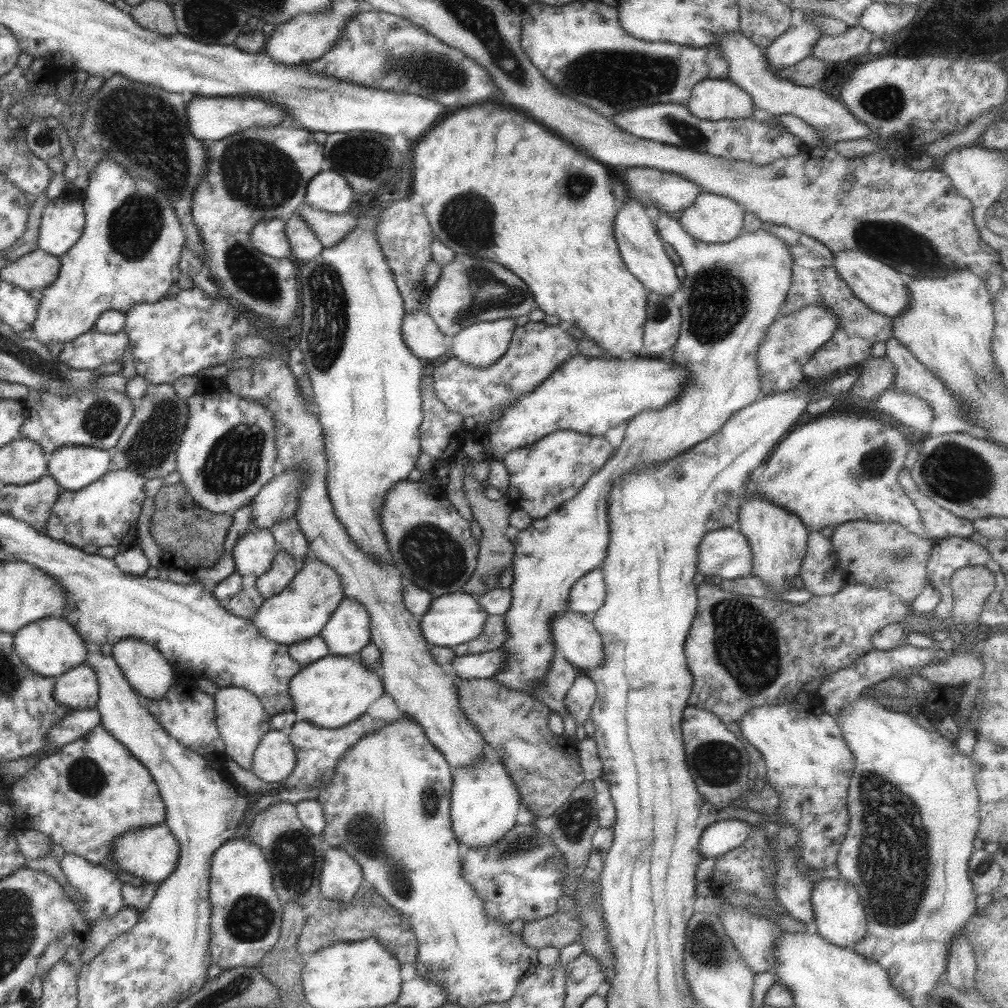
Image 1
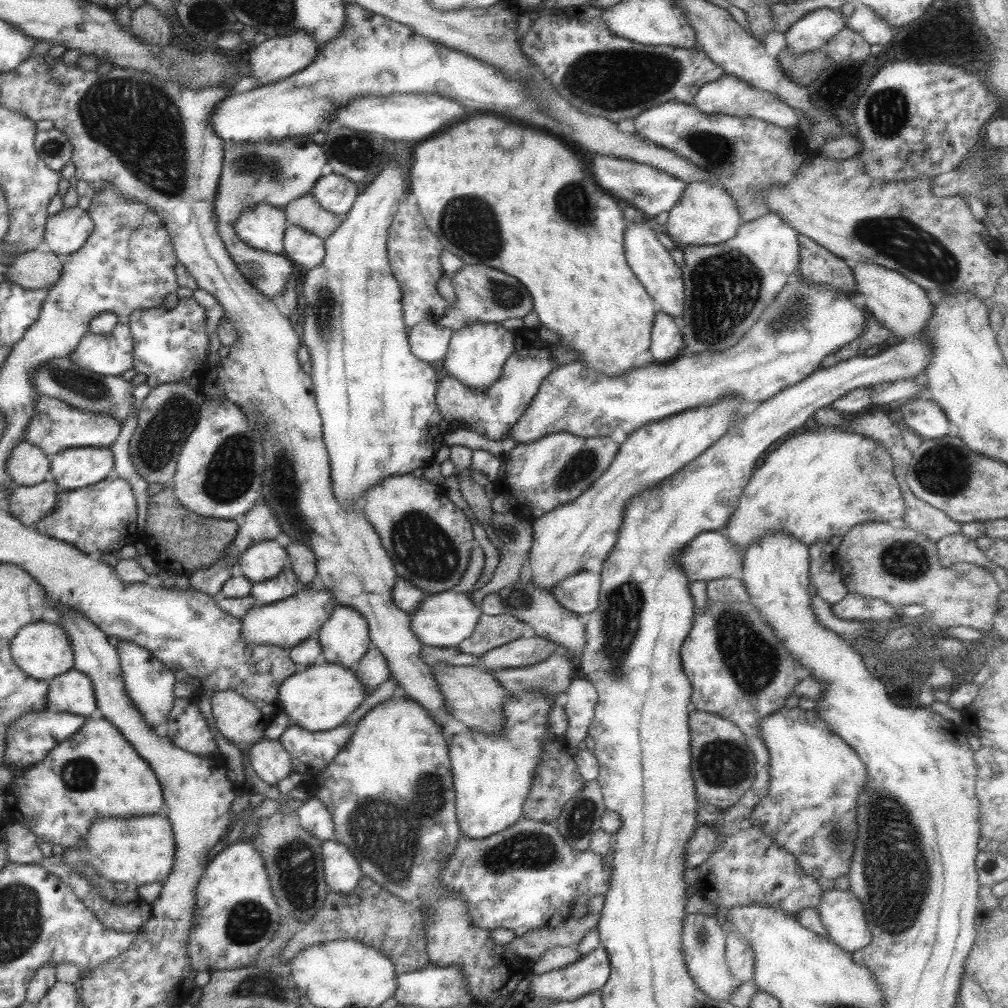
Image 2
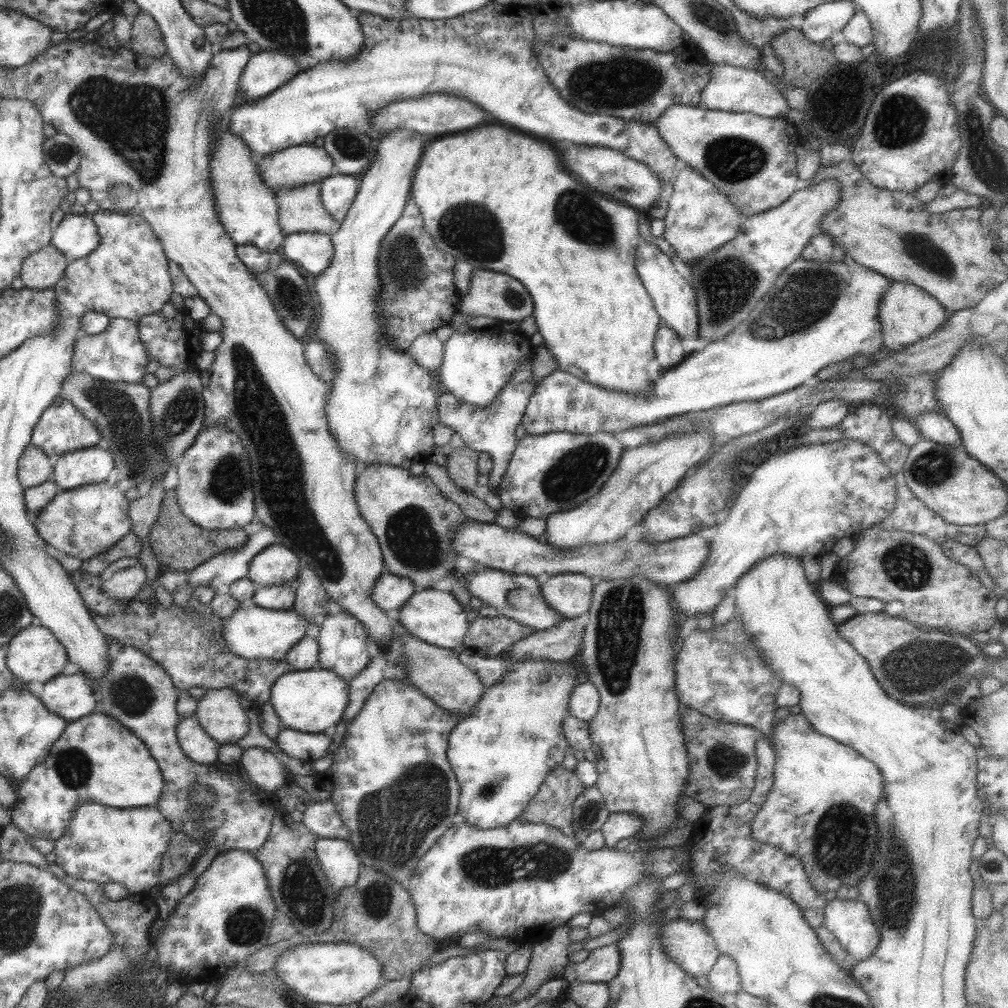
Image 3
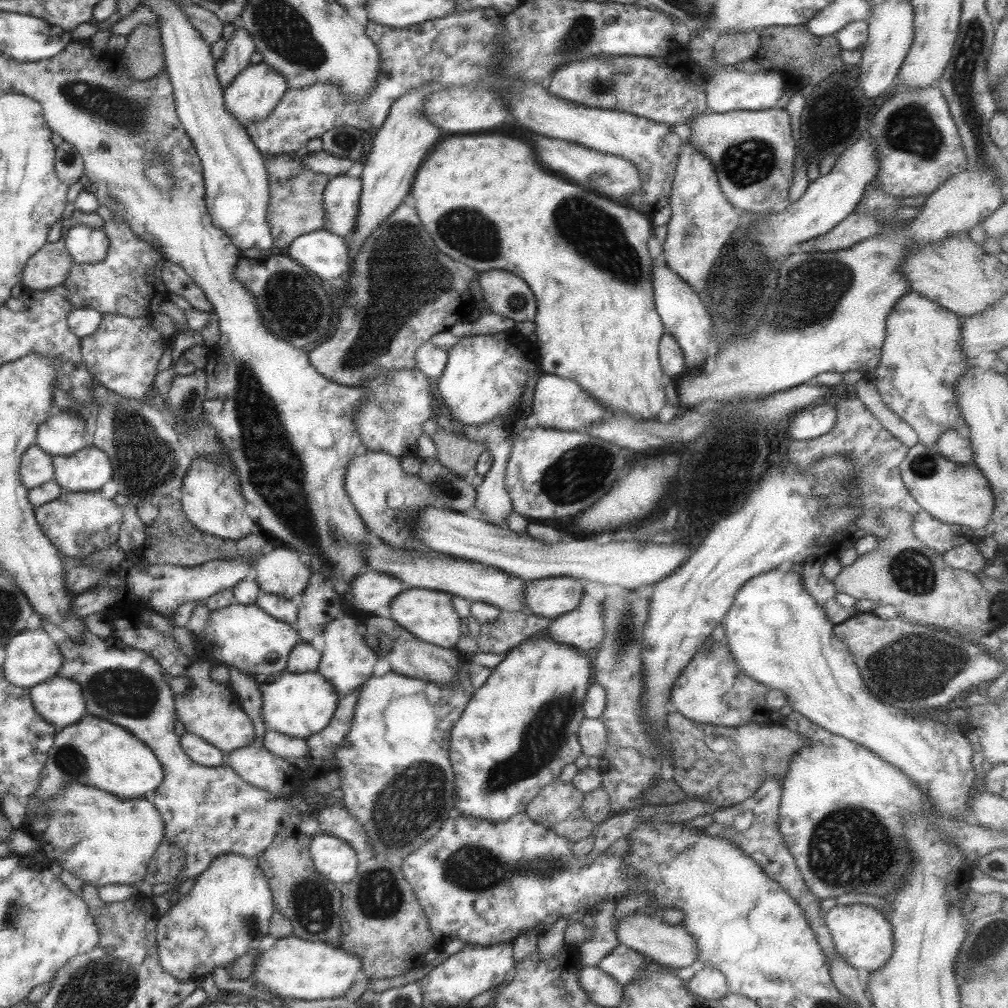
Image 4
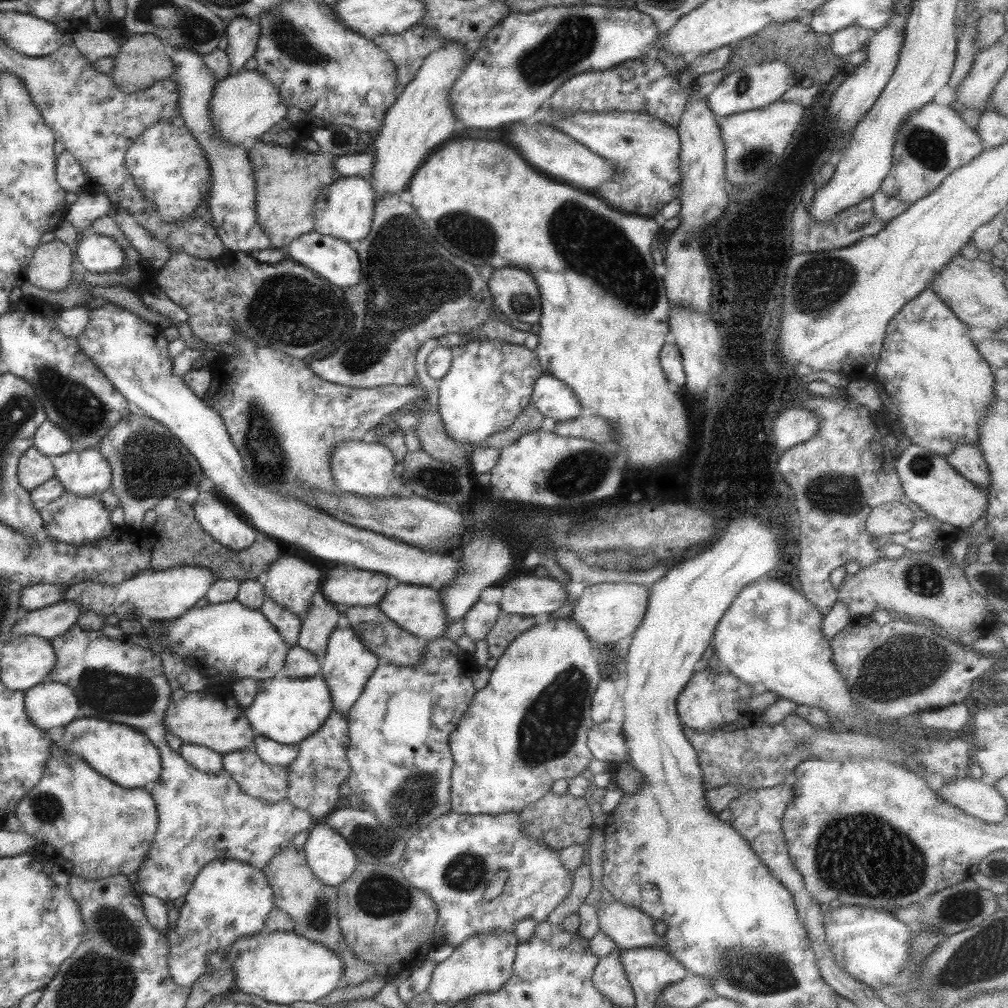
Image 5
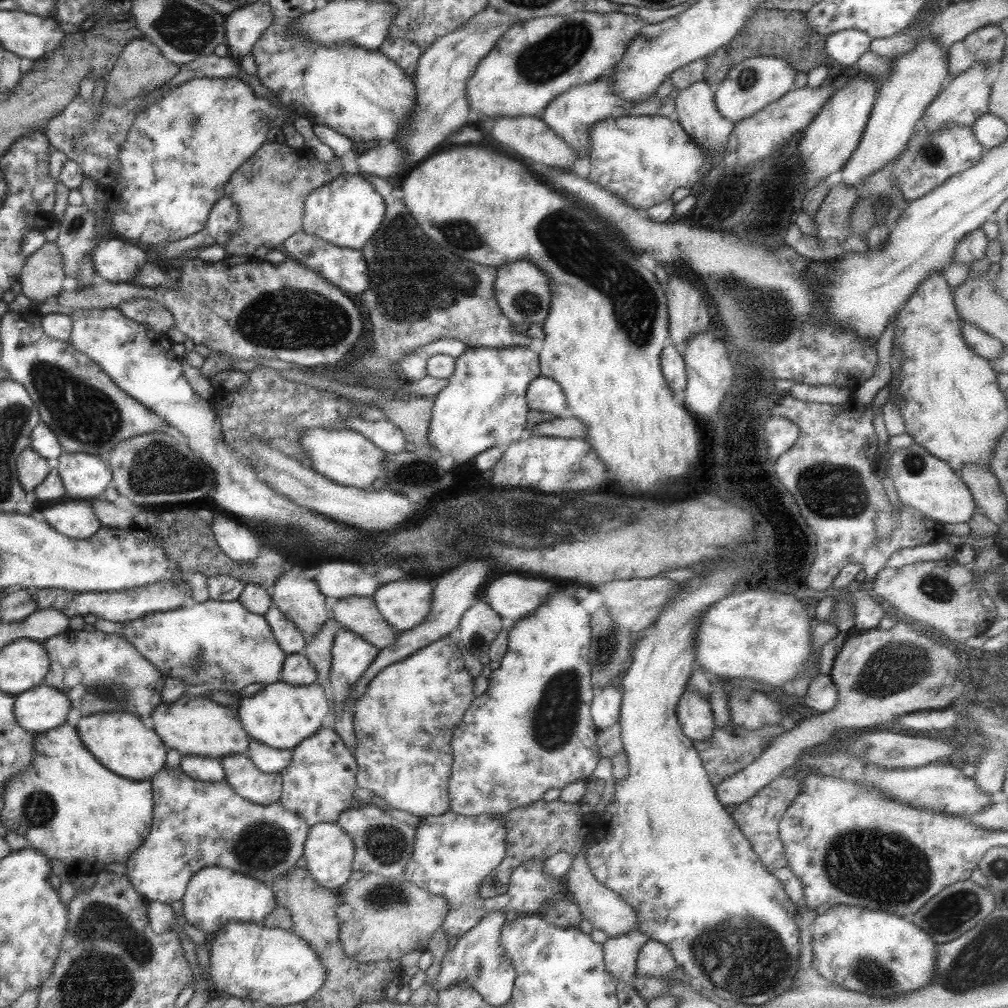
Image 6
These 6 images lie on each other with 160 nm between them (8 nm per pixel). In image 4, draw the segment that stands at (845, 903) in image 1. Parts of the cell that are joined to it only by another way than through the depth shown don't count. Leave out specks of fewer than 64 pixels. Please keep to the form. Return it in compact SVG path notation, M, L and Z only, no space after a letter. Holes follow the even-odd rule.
M862 904L835 905L823 914L824 926L829 932L837 955L855 970L875 972L891 957L891 926L879 911Z

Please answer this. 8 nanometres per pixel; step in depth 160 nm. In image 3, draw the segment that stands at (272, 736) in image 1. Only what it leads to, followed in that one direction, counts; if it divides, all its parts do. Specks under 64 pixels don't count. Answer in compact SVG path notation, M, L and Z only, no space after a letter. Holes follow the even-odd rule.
M248 747L238 761L250 783L262 791L273 792L287 782L284 766L269 749Z

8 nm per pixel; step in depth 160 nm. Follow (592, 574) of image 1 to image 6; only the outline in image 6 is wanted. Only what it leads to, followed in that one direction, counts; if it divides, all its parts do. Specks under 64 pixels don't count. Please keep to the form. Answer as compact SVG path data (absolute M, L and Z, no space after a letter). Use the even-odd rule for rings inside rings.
M513 574L492 578L481 590L480 599L500 616L502 626L513 626L516 621L542 605L553 592L546 578L522 578Z

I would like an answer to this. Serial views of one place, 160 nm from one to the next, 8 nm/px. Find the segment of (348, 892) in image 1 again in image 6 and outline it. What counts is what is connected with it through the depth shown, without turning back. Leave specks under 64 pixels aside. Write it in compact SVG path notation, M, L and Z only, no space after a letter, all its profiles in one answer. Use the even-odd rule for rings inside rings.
M318 822L311 825L306 834L302 850L305 858L305 868L311 878L323 888L335 891L338 886L345 884L352 873L352 858L354 855L353 841L336 823Z

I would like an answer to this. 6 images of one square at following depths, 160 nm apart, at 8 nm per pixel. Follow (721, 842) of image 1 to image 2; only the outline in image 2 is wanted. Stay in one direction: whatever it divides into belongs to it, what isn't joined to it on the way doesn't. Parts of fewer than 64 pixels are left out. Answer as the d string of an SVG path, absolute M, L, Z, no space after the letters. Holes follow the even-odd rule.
M711 825L696 826L685 847L684 867L696 868L719 843L720 836Z

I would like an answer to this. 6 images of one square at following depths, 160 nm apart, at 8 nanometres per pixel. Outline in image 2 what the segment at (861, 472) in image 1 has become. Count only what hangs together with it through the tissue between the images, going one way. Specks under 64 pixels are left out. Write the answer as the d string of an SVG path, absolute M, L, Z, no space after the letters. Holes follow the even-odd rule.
M825 428L817 432L805 432L779 444L763 464L751 474L743 487L733 514L725 523L727 540L742 555L746 548L766 534L788 534L801 544L829 542L833 536L843 536L852 526L863 522L888 522L902 518L905 506L898 482L892 472L889 453L875 440L853 433L839 433Z

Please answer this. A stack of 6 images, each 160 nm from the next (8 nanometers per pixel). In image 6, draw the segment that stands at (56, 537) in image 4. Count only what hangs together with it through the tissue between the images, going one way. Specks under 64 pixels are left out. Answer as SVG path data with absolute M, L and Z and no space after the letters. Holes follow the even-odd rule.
M91 500L87 502L65 502L51 506L42 512L43 520L59 534L69 538L84 539L101 528L97 522Z

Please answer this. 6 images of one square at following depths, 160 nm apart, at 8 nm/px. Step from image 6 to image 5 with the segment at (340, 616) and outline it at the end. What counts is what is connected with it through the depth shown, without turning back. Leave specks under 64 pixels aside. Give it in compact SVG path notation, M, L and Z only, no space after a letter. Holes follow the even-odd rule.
M377 606L347 607L342 613L342 624L348 626L357 638L375 656L384 657L389 664L395 666L413 666L423 656L424 642L416 636L401 630L393 621L389 620Z

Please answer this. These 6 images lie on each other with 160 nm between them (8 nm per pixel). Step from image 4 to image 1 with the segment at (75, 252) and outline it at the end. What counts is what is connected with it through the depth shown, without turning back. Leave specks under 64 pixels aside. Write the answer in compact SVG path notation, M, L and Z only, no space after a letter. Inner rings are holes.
M70 186L63 189L55 199L47 201L42 210L39 223L39 236L37 236L37 249L60 257L65 254L75 241L81 236L84 225L84 210L82 207L83 193L76 191Z

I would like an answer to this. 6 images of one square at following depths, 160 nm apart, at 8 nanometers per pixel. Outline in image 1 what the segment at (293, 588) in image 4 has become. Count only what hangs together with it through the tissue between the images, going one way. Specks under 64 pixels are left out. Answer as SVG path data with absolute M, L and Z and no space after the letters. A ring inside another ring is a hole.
M248 529L232 548L234 573L241 576L243 592L255 586L257 578L272 565L278 547L268 529Z

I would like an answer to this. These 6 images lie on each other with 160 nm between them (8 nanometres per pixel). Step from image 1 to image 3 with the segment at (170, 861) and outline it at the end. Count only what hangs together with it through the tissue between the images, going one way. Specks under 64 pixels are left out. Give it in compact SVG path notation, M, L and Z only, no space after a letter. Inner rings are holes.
M94 802L79 803L72 811L63 832L53 841L54 864L63 869L71 878L87 882L105 884L117 882L124 886L129 894L149 891L158 886L157 871L159 861L167 841L172 823L155 806L131 808L113 808Z

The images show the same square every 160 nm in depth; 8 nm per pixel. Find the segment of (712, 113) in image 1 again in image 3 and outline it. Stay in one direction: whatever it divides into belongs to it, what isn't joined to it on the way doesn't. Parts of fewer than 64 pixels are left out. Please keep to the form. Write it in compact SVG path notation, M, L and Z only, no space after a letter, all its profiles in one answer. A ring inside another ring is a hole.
M730 64L710 65L710 77L699 94L698 107L731 113L751 113L762 117L783 117L789 110L777 86L767 81L762 73Z

